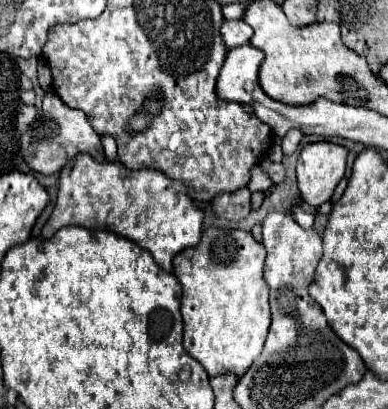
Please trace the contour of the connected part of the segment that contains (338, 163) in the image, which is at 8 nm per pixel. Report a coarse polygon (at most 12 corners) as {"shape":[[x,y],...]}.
{"shape":[[307,144],[297,162],[301,198],[319,208],[347,166],[345,146]]}

